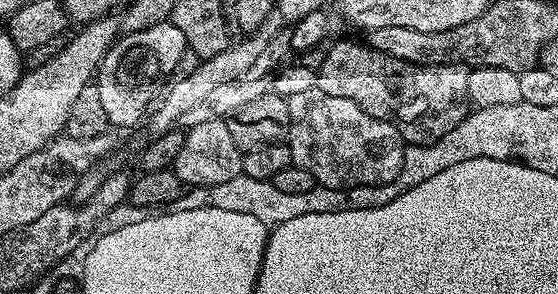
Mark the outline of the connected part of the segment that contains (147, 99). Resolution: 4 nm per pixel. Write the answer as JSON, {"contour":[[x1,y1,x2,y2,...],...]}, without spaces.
{"contour":[[171,23,146,27,137,33,124,33,113,44,98,70,98,84,109,126,136,125,143,119,144,112,146,117,169,84,174,67,178,67,178,59,182,59,185,48,182,31]]}

